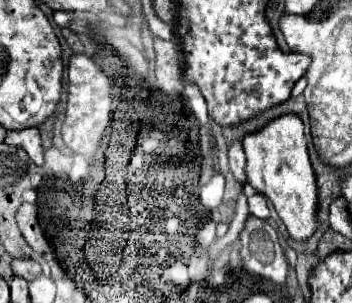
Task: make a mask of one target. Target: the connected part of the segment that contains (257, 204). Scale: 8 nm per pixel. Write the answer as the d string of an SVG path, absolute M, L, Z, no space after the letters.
M253 193L253 195L249 197L249 213L255 215L255 217L271 219L271 211L269 211L269 205L267 205L265 195L261 195L261 193Z

